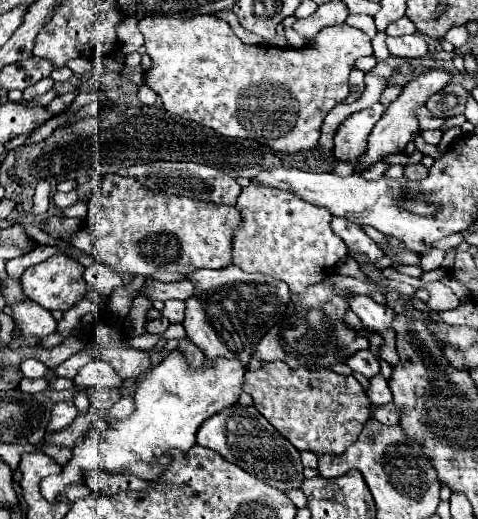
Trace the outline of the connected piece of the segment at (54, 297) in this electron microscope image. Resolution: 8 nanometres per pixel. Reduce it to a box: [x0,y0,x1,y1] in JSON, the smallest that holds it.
[21,254,87,312]

